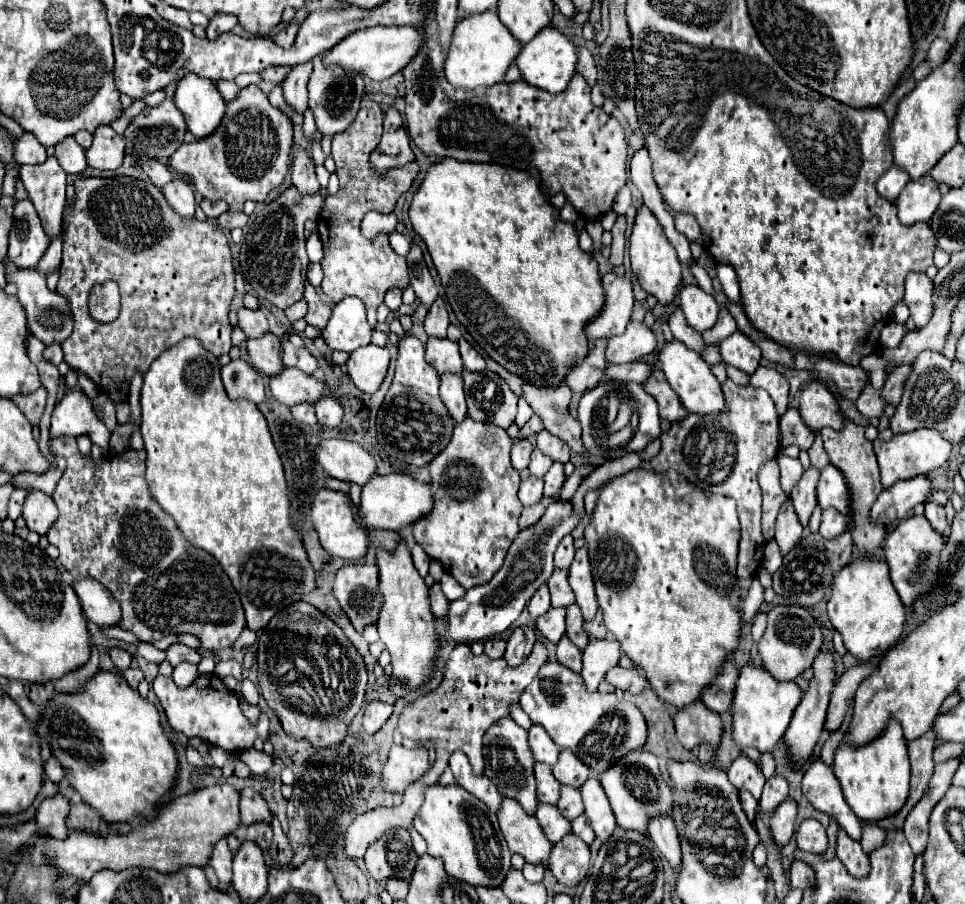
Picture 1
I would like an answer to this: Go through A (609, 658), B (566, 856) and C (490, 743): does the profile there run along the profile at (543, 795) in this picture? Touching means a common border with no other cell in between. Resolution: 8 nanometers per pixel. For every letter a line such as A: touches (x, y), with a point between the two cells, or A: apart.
A: apart
B: apart
C: touches (535, 782)

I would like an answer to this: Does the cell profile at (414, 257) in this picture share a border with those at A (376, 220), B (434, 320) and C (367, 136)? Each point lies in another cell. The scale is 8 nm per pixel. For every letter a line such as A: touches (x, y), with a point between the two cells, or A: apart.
A: apart
B: touches (433, 303)
C: touches (407, 270)

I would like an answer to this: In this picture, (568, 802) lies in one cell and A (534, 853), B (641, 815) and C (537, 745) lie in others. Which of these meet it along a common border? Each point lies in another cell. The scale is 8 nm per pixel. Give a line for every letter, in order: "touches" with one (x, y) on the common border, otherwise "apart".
A: apart
B: apart
C: apart

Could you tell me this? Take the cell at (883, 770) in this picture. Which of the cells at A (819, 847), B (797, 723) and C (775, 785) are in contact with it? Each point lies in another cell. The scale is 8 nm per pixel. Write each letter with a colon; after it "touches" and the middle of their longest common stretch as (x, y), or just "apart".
A: apart
B: apart
C: apart

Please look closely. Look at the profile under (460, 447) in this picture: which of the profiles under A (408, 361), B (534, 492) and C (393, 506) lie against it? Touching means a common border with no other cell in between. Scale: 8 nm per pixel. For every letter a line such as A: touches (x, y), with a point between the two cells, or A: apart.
A: touches (443, 447)
B: touches (518, 496)
C: touches (431, 507)

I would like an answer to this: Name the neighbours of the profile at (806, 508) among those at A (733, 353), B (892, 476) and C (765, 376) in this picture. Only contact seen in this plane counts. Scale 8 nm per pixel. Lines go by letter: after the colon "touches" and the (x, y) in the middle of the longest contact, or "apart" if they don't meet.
A: apart
B: apart
C: apart

